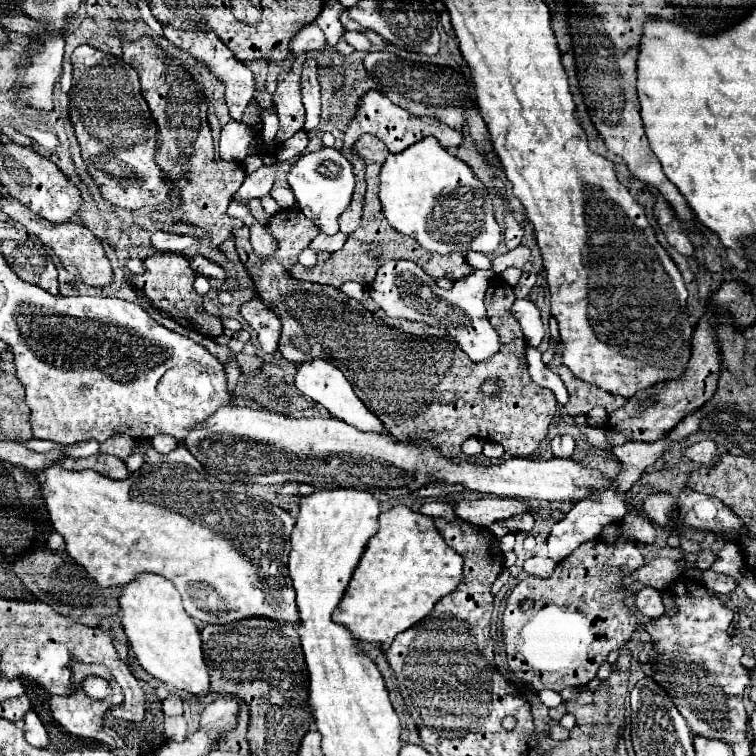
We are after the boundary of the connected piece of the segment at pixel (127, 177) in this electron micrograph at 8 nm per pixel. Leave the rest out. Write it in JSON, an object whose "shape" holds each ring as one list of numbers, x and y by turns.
{"shape":[[78,46,72,54,74,82,70,96,70,120,90,176,98,182,104,200,136,210,170,202,172,182,156,164,156,122,144,102,136,70,122,58]]}

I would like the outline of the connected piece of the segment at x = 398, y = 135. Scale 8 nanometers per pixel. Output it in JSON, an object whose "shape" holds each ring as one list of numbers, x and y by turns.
{"shape":[[370,90,362,100,360,100,360,110,356,114,356,118,348,124,348,130,346,130,346,140,344,140,344,148,342,152,348,154,348,160,352,162,354,166,354,172,356,176,362,174,362,168,364,168,364,162,360,158,356,158,356,154,352,154,352,144,362,136,362,134,374,134,376,138,380,138,390,152,402,152,404,148,412,146,414,142,426,138,426,136,434,136,438,138,438,142,442,144,442,148,452,148,452,146,462,146,464,144,464,136,446,126,444,122,436,120,436,118,416,118,412,114,408,114,406,110,402,110,400,106,392,104,382,92,376,92,376,90]]}

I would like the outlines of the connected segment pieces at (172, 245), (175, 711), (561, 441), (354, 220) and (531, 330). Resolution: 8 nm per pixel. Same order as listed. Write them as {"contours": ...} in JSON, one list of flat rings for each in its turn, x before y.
{"contours":[[[158,230,158,232,154,232,150,236,150,240,152,240,152,246,162,250,162,252,182,252,188,246,196,244,200,238,198,236,184,236,184,234,172,234,172,232]],[[170,694,162,703,164,717,175,717,182,715,183,703,175,694]],[[556,436,552,438,550,448,556,458,570,458,574,454,574,440,570,436]],[[356,182,352,204,338,218,340,232,350,234,360,226,360,222,362,222,362,206,364,206,364,192,366,192,366,182]],[[528,298,516,300,514,306,512,306,512,314,520,322,528,346,538,346,542,342,542,338,544,338,544,326,542,326,538,306]]]}

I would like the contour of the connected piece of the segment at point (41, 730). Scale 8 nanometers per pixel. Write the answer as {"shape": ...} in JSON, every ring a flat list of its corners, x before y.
{"shape":[[30,710,26,716,24,716,24,734,26,734,26,740,36,746,36,748,46,748,48,744,48,734,46,734,46,728,44,724,40,722,40,718]]}

